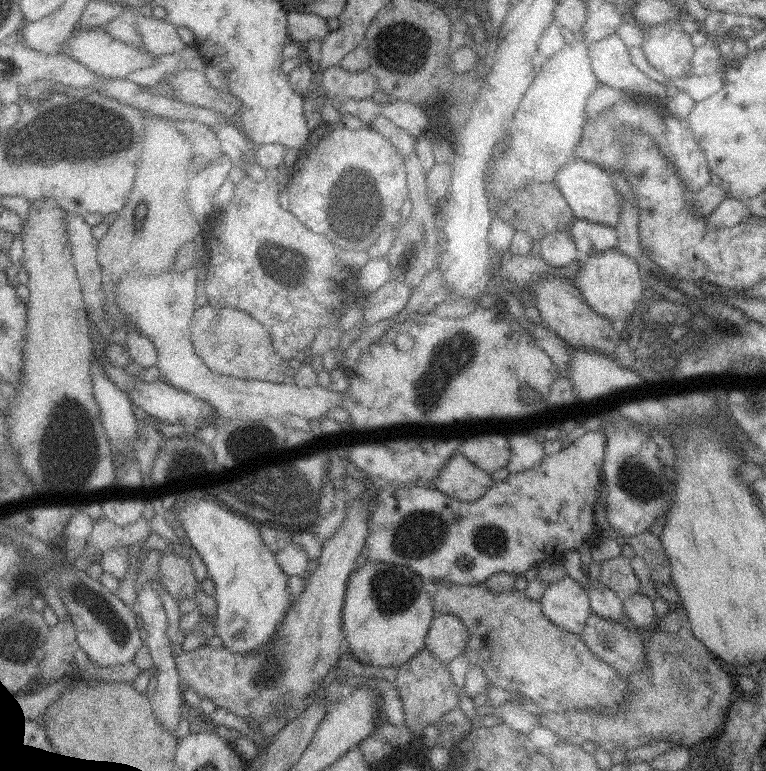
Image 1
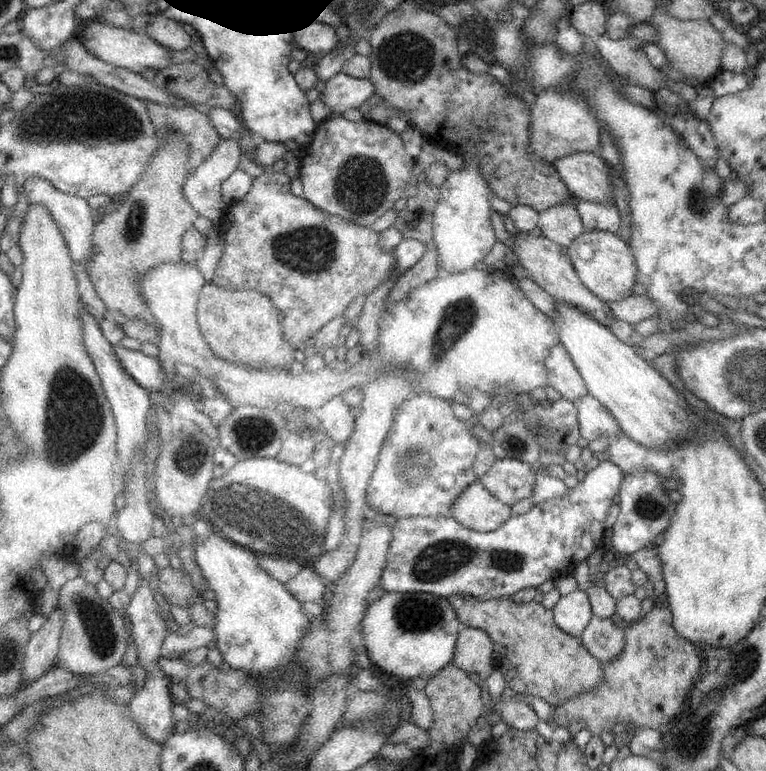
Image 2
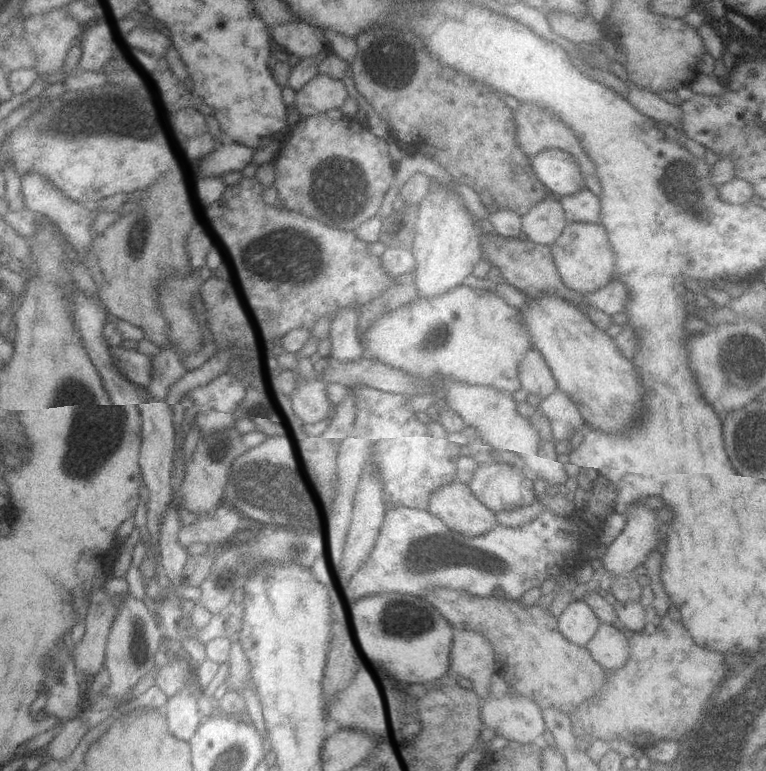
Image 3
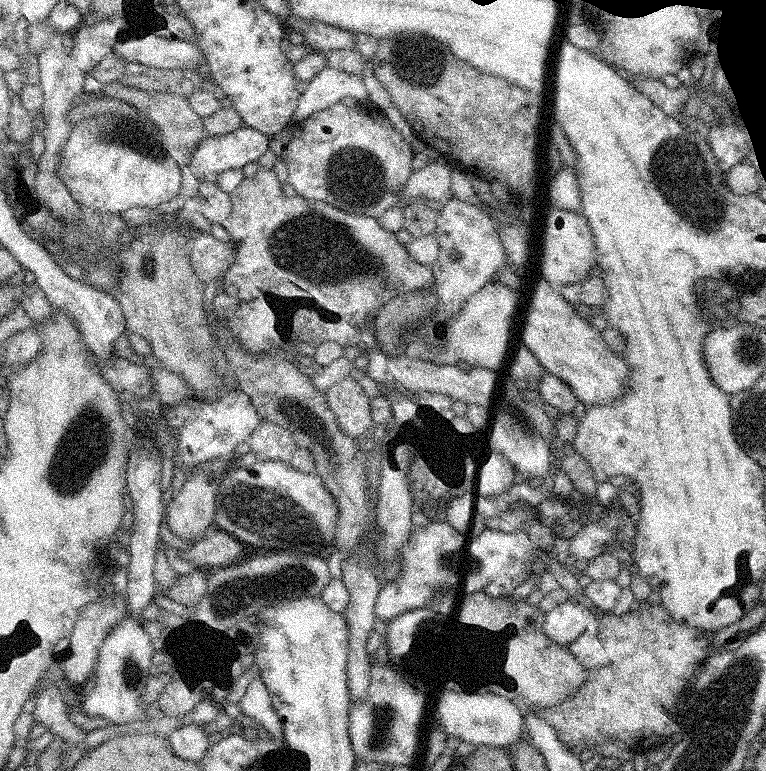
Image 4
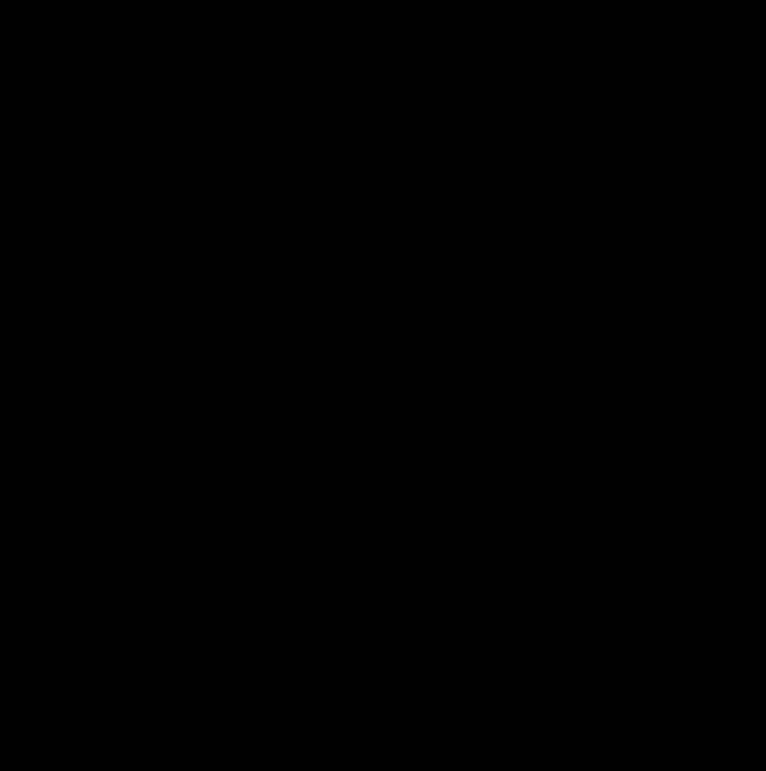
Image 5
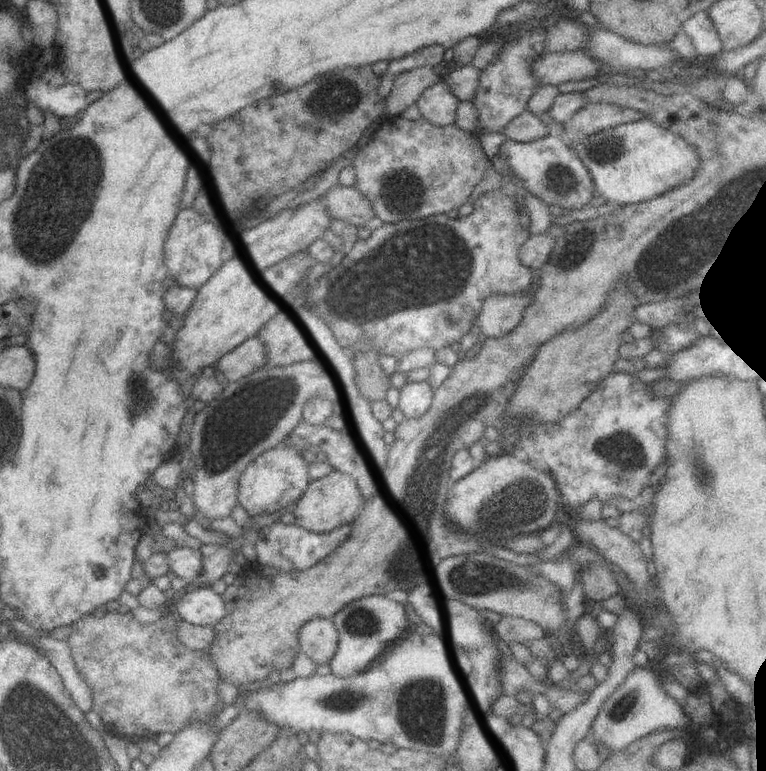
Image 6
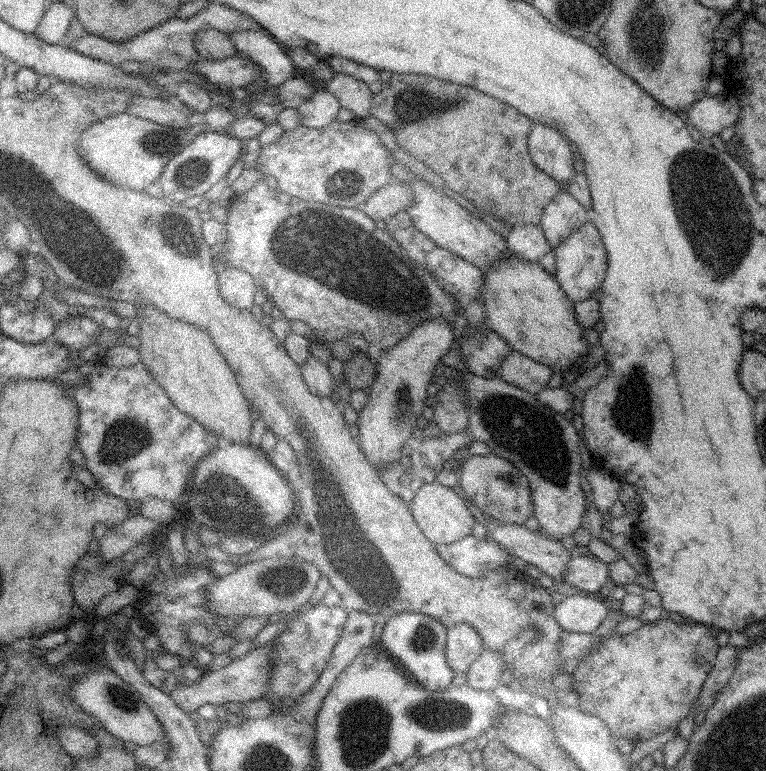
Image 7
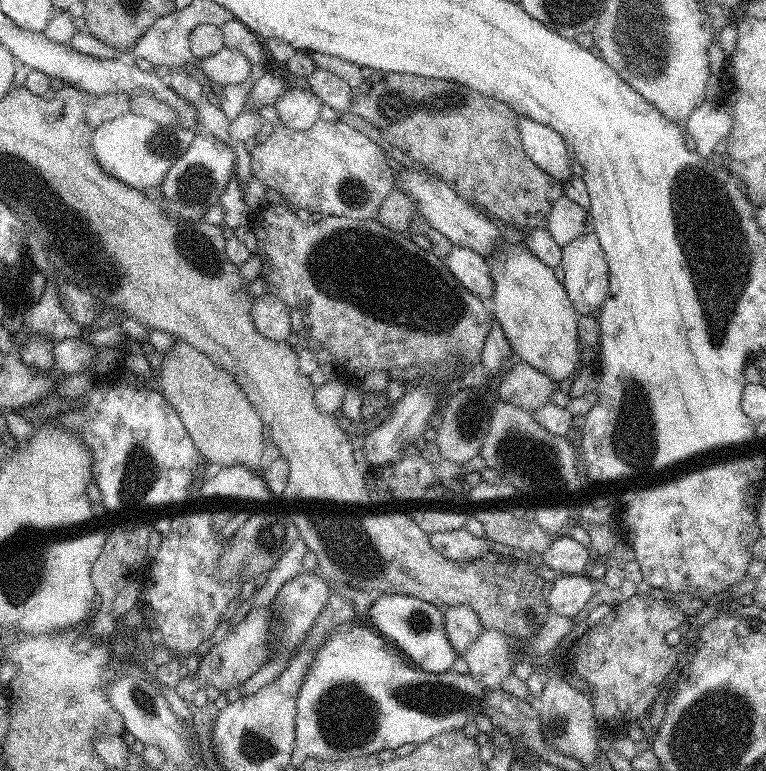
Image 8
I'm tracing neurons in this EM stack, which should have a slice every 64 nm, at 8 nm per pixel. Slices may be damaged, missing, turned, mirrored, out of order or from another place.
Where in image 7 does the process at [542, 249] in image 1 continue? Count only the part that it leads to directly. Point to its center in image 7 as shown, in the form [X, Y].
[562, 215]

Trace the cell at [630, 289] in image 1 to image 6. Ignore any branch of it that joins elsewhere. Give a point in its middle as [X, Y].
[194, 252]

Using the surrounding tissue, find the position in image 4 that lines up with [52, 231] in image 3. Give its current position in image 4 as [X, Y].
[70, 243]

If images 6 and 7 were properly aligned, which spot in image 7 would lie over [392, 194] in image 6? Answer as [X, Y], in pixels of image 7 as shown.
[356, 185]

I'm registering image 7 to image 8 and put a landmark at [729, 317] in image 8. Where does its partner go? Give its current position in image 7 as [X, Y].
[731, 283]

